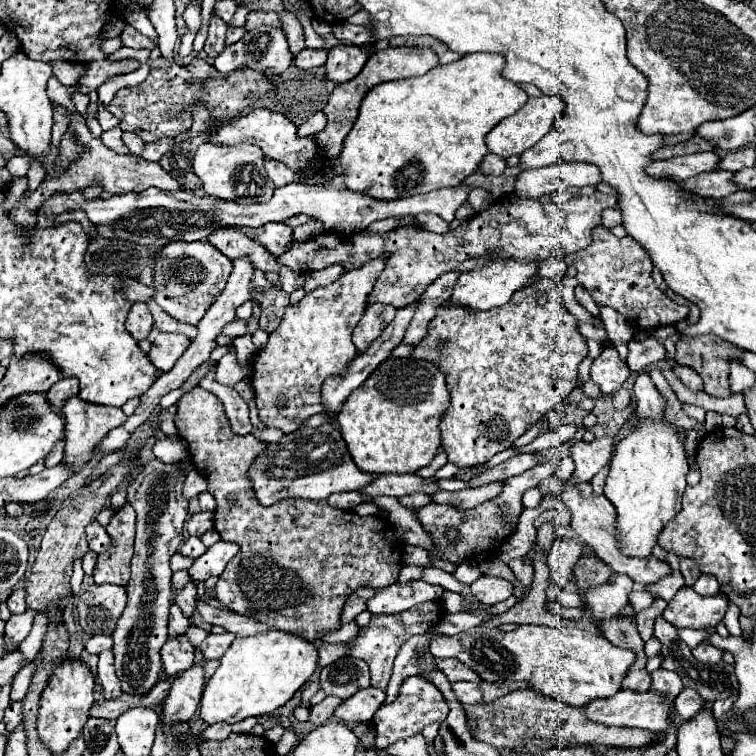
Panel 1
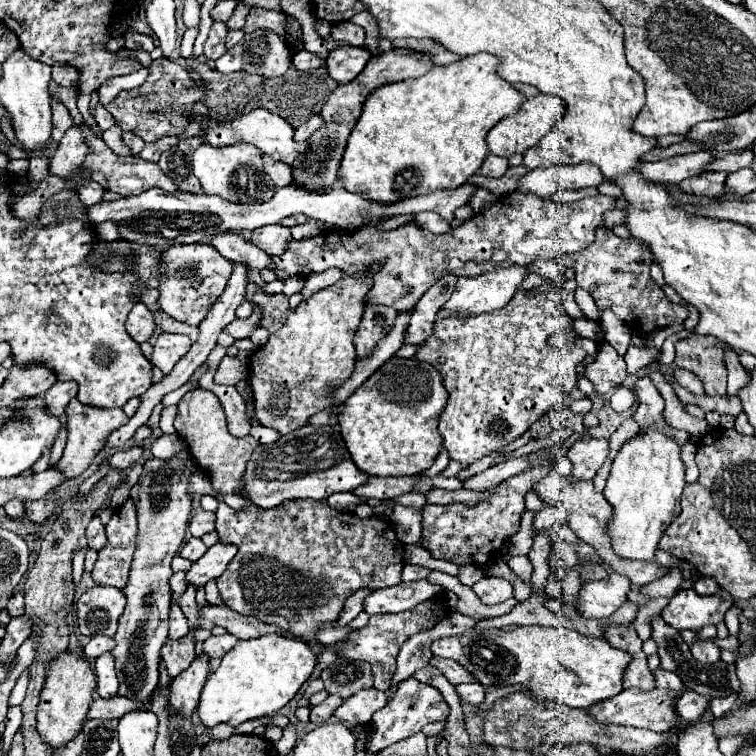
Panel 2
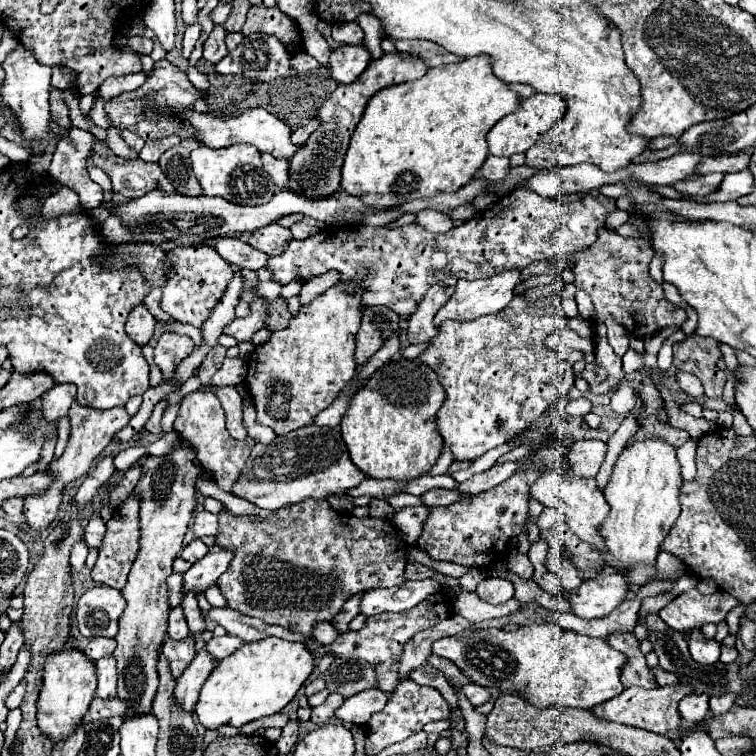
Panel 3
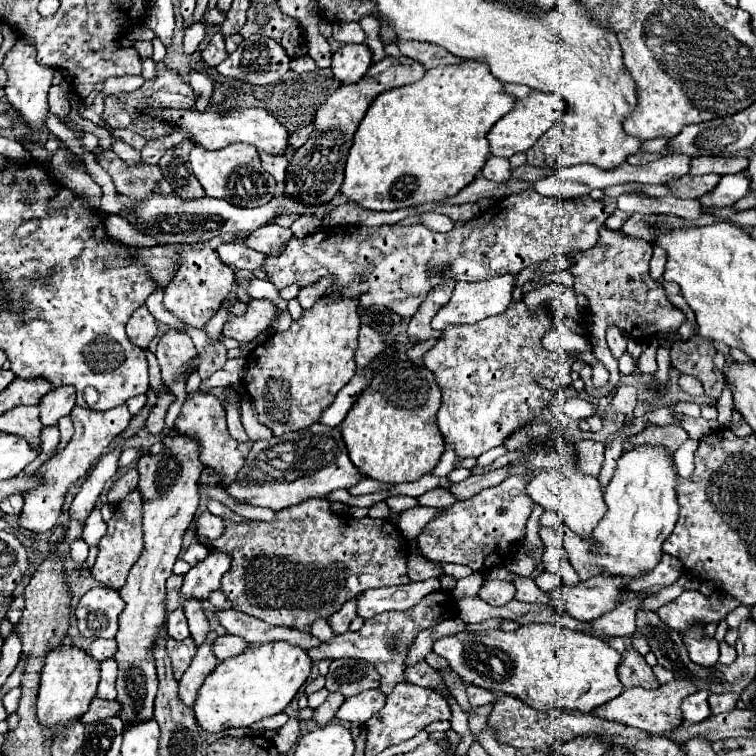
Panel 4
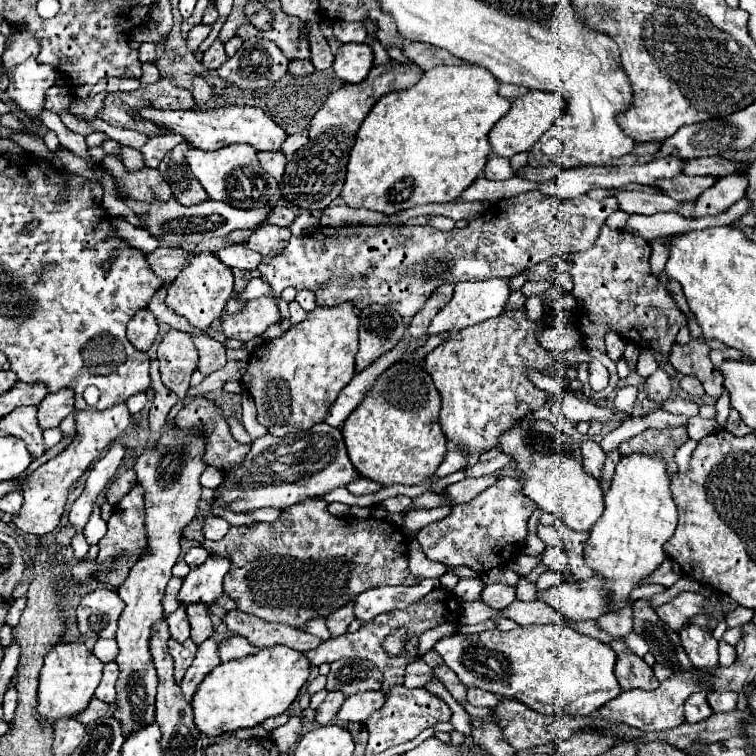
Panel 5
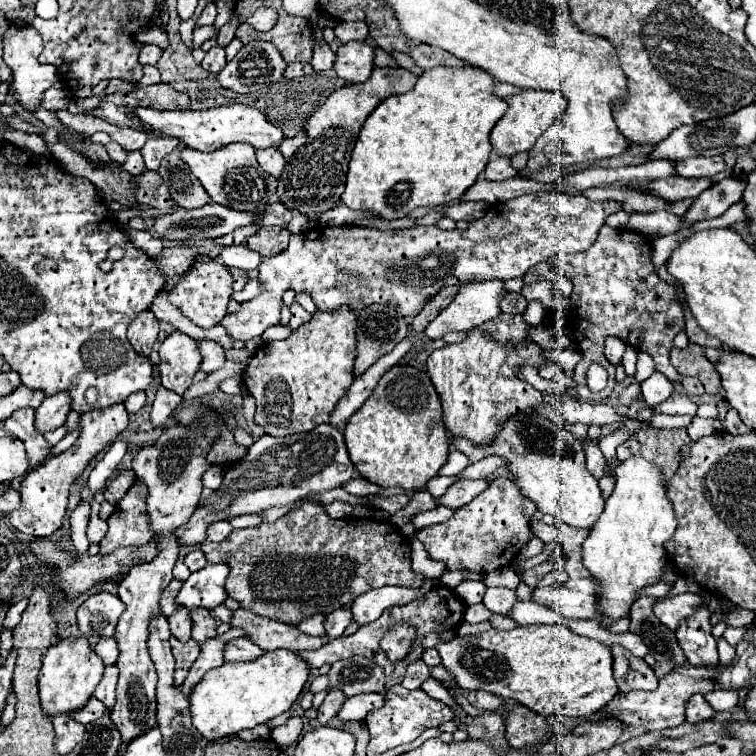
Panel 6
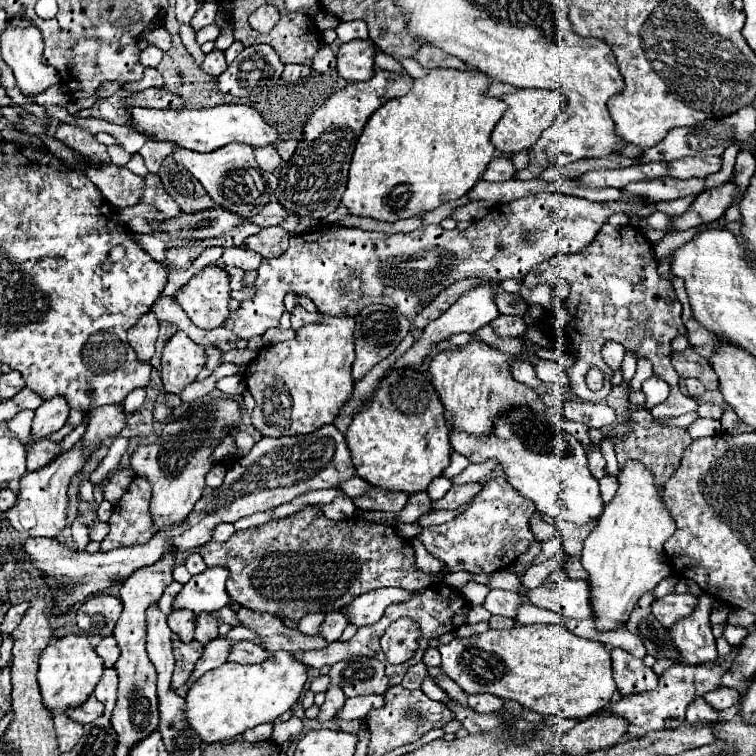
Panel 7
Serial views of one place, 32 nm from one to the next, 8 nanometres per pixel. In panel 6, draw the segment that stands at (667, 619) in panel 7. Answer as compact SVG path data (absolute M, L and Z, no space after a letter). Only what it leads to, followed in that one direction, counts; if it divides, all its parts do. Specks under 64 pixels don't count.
M690 592L666 596L654 604L654 614L664 626L674 630L680 624L680 620L694 614L700 608L700 604L702 604L702 596Z

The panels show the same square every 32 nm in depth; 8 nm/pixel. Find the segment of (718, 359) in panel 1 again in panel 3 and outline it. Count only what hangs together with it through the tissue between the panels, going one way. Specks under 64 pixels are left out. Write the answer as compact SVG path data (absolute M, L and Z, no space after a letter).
M692 334L674 344L674 366L682 372L696 374L708 398L720 398L726 384L726 372L716 366L718 358L720 350L714 338Z

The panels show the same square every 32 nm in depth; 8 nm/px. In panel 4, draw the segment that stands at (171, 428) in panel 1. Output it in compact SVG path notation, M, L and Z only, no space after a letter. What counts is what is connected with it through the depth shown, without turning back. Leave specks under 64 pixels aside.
M168 330L156 348L156 358L160 362L162 370L162 382L164 386L176 396L175 402L170 406L165 416L165 426L174 427L174 421L177 418L184 400L186 400L186 380L184 378L184 364L188 364L192 358L196 358L196 348L190 340L188 334L178 332L178 330Z

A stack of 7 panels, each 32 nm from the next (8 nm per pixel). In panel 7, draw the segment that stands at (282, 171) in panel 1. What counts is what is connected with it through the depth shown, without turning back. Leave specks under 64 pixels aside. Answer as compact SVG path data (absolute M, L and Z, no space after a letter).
M264 146L264 148L256 148L254 150L254 158L260 166L260 170L266 170L266 172L274 172L282 166L282 160L278 156L278 152L274 150L274 146Z

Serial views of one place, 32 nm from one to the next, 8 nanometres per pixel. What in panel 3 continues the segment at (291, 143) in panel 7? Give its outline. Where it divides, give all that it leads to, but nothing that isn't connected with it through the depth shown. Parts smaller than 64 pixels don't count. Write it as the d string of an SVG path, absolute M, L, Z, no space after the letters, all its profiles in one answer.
M314 118L314 120L310 120L306 126L302 126L302 128L294 130L294 132L292 132L292 144L296 144L296 146L302 146L302 144L308 140L308 136L310 136L310 134L316 130L316 126L318 126L316 122L318 122L318 120Z

